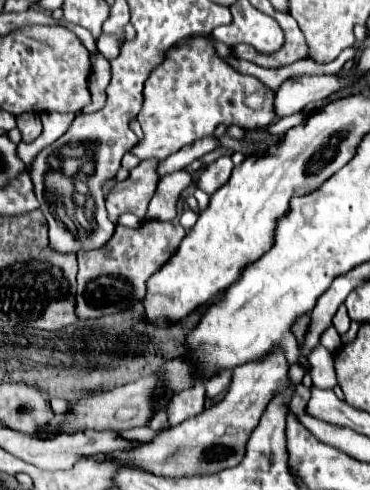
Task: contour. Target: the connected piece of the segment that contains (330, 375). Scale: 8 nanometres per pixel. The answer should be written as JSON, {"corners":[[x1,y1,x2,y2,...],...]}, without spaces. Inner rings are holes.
{"corners":[[317,344,311,350,309,362,311,362,311,372,306,373,302,380,302,384,305,387,311,388,311,378,313,378,313,384,317,388,333,388,337,384,335,368,333,368,333,354,327,352,327,348],[309,374,311,374,311,377]]}

